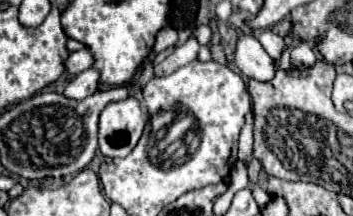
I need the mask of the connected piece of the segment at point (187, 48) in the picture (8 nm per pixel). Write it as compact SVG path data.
M189 37L187 43L183 43L181 47L177 47L163 63L155 65L155 75L159 75L159 77L171 75L179 67L195 61L197 59L197 51L199 51L199 41L195 37Z

